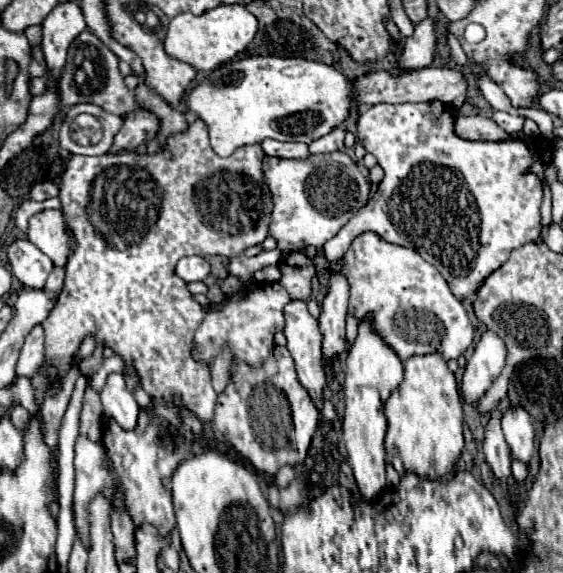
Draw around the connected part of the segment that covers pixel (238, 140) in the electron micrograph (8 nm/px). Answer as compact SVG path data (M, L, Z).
M248 56L228 62L188 94L188 108L206 122L218 156L230 156L236 148L260 144L266 138L310 144L348 118L350 102L352 84L336 66L280 56Z

